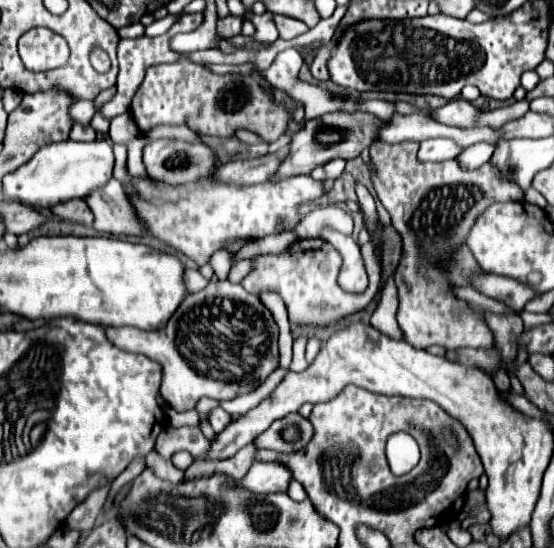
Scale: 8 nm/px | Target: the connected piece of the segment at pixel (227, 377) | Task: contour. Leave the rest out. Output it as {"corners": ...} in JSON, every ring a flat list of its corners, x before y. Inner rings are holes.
{"corners":[[230,281,210,283,200,293,190,293,162,331,140,331,136,327,108,327,106,335,116,347,132,353,142,353,162,365,160,395,174,411,194,409,202,397,220,401,246,395,258,385,262,385,266,377,278,367,278,325,272,313,262,305,258,295,252,295,240,283]]}

